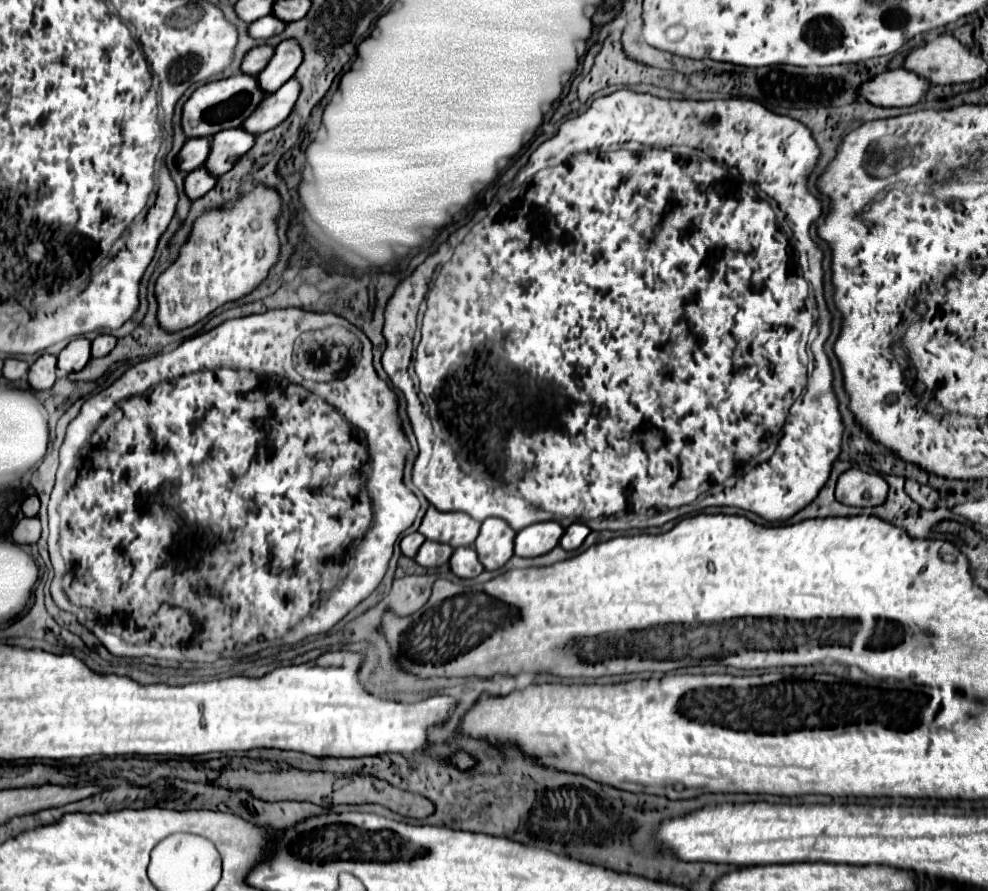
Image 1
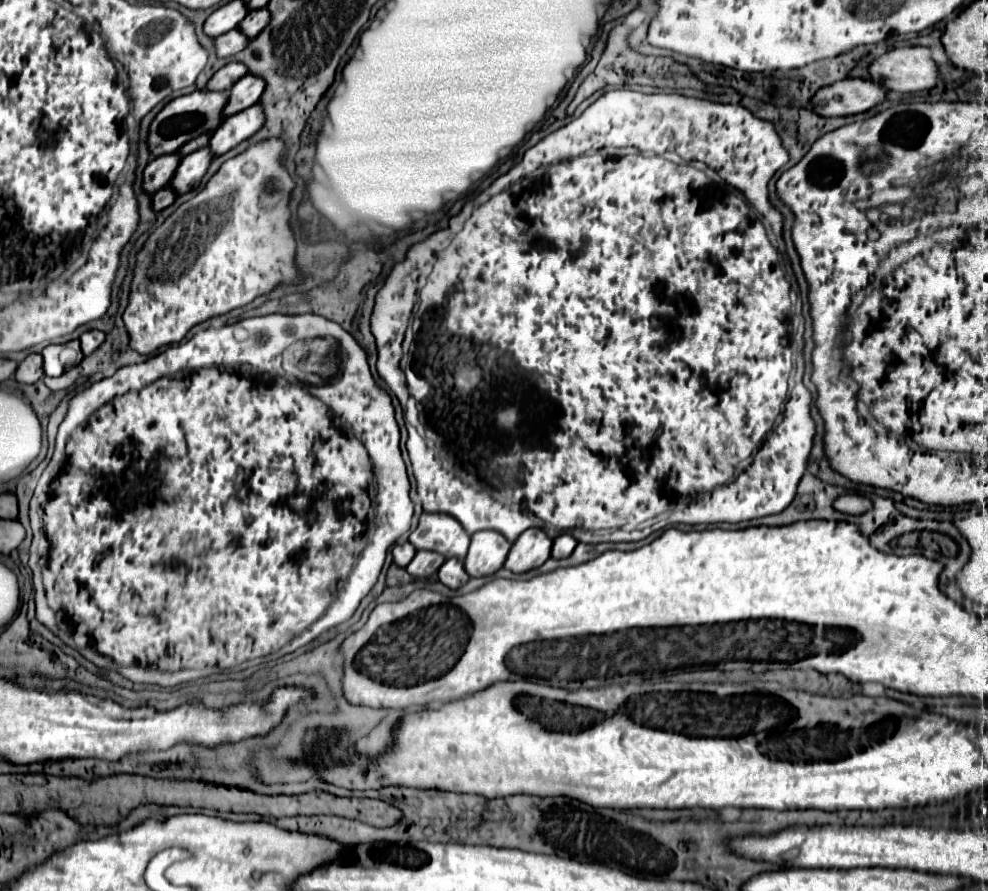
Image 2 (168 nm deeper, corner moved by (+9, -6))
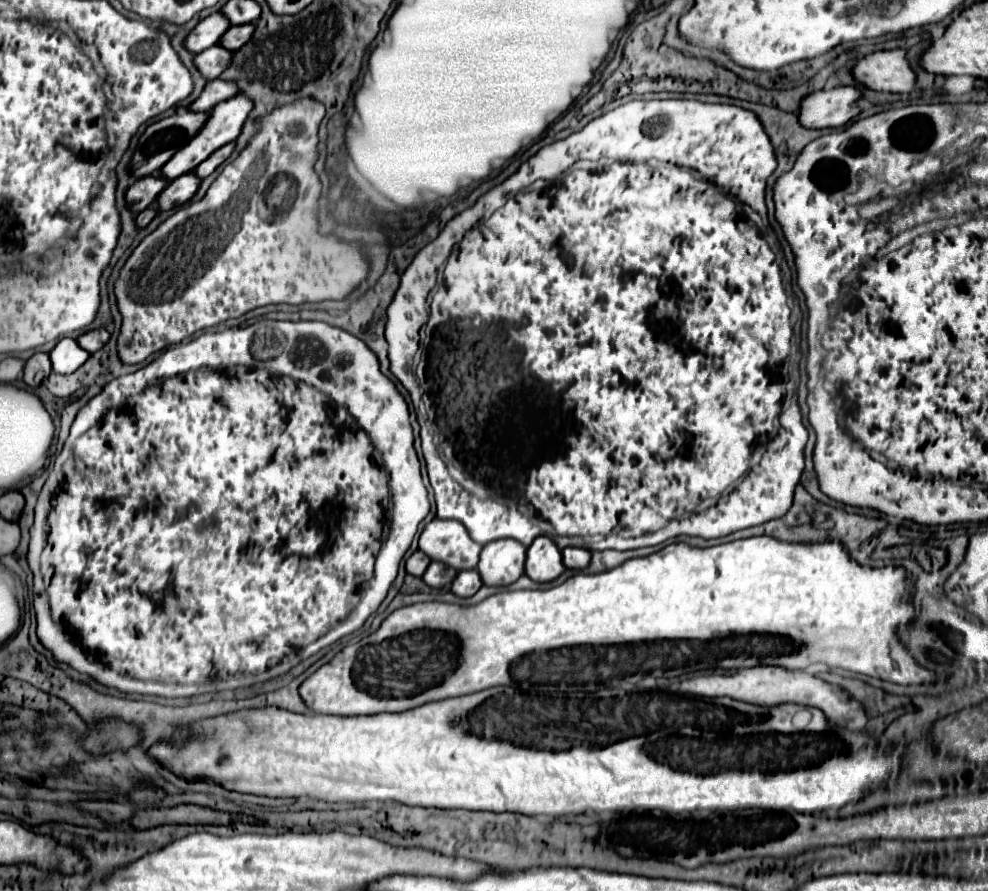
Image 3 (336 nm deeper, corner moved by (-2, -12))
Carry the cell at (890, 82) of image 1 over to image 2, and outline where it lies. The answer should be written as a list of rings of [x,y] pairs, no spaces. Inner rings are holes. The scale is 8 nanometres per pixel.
[[[845,78],[819,90],[811,102],[821,116],[851,116],[879,106],[885,96],[887,90],[873,80]]]

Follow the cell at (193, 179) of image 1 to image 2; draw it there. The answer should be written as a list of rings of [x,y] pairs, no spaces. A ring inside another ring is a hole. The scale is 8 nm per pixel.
[[[167,186],[167,188],[163,188],[163,190],[159,190],[155,196],[153,196],[153,208],[155,210],[165,210],[167,206],[171,206],[175,200],[177,200],[177,192],[171,188],[171,186]]]

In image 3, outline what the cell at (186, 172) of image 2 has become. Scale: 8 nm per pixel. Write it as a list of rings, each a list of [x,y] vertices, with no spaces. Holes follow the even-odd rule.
[[[192,172],[178,176],[176,180],[168,182],[168,186],[162,190],[160,198],[156,198],[158,210],[172,210],[192,198],[192,194],[198,190],[200,178],[196,178]]]

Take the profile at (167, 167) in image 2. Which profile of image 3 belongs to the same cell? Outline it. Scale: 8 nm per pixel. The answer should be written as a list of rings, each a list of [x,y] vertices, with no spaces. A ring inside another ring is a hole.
[[[146,176],[146,178],[138,178],[132,186],[128,186],[126,190],[126,202],[128,208],[138,214],[142,210],[146,210],[148,206],[154,204],[156,196],[166,188],[166,180],[160,176]]]

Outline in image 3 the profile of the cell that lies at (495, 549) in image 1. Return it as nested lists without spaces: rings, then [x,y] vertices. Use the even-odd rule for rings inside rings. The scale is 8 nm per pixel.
[[[494,540],[482,548],[478,572],[486,586],[510,586],[524,574],[526,548],[518,540]]]

